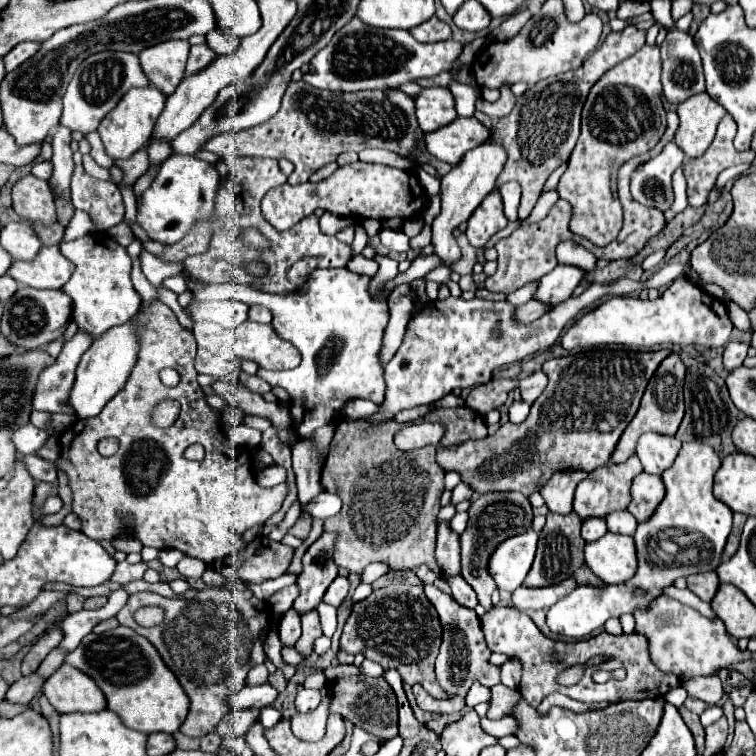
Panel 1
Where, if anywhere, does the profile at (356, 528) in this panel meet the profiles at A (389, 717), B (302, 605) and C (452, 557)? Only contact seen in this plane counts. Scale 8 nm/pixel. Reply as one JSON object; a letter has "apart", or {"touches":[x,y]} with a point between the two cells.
{"A":"apart","B":{"touches":[334,545]},"C":{"touches":[434,552]}}

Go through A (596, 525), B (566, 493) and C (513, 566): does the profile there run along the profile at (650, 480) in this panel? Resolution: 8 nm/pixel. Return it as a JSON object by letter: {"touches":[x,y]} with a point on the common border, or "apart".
{"A":"apart","B":"apart","C":"apart"}

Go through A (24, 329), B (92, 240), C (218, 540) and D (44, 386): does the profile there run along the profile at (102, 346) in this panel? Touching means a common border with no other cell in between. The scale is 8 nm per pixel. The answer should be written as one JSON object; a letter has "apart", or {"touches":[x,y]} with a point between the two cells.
{"A":"apart","B":{"touches":[113,326]},"C":{"touches":[126,377]},"D":{"touches":[74,376]}}

